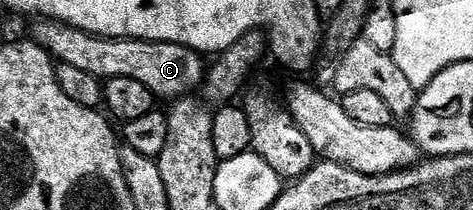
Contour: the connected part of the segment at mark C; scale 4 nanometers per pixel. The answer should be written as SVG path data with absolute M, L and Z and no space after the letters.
M42 19L37 23L39 25L34 29L33 40L41 45L55 62L80 67L80 71L88 71L88 75L93 77L137 79L139 83L144 83L144 87L152 90L158 99L184 97L193 94L203 84L203 54L189 49L186 45L167 41L131 41L128 37L95 37L93 33L85 33L83 29L53 19Z

